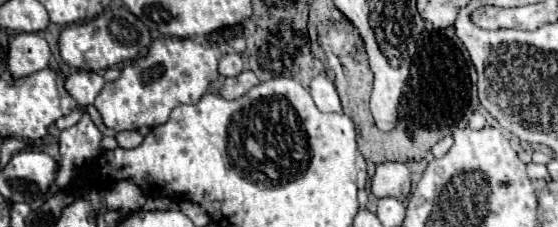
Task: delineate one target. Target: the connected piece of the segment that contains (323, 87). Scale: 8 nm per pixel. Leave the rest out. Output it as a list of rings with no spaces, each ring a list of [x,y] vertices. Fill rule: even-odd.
[[[325,74],[315,76],[311,80],[309,90],[311,90],[313,102],[317,104],[317,108],[321,112],[341,112],[341,102],[339,102],[337,90],[335,90],[335,84]]]

